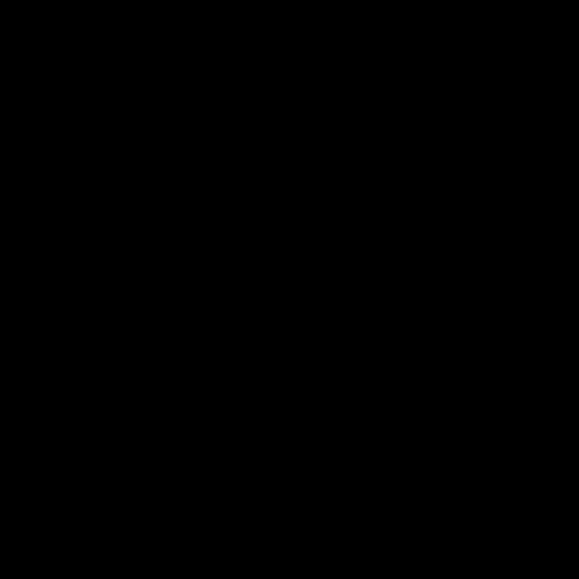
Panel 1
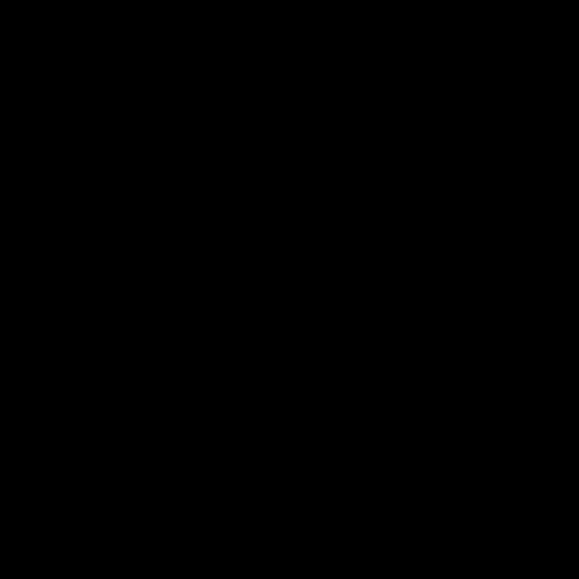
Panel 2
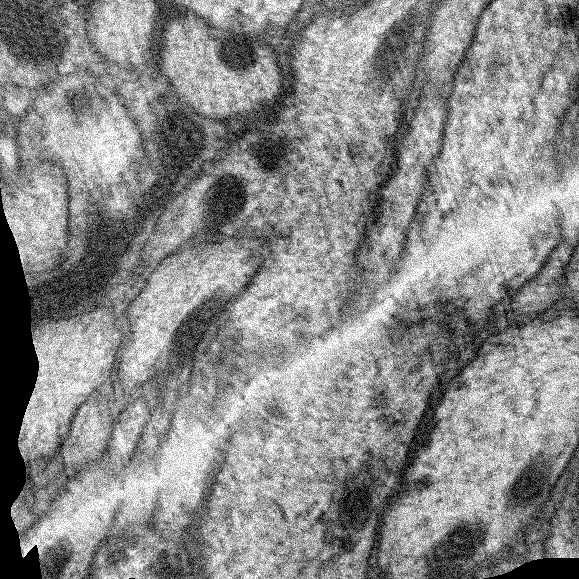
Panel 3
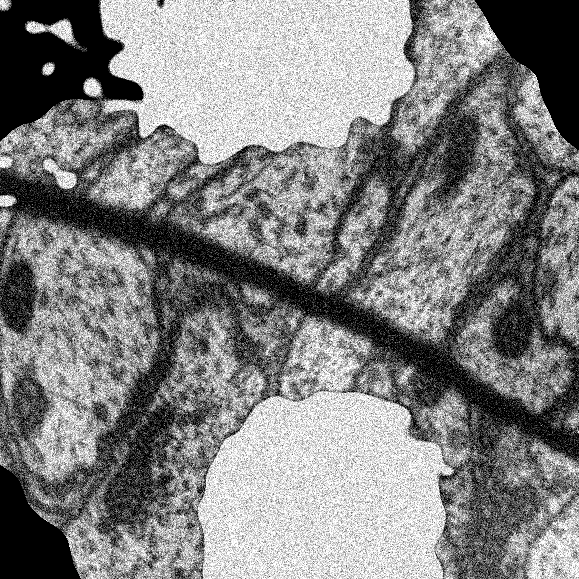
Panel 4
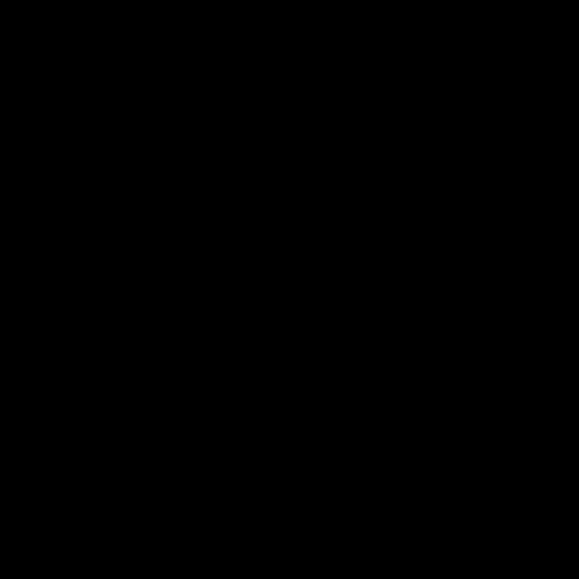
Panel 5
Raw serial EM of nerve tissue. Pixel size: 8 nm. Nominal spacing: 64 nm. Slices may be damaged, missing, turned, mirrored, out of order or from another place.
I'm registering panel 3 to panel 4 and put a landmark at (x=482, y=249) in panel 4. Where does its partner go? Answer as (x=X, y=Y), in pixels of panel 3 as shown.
(x=312, y=63)

